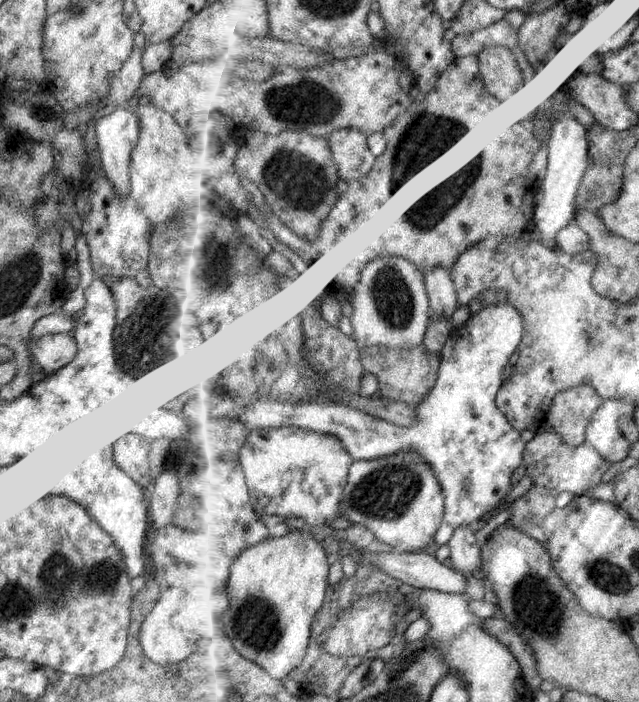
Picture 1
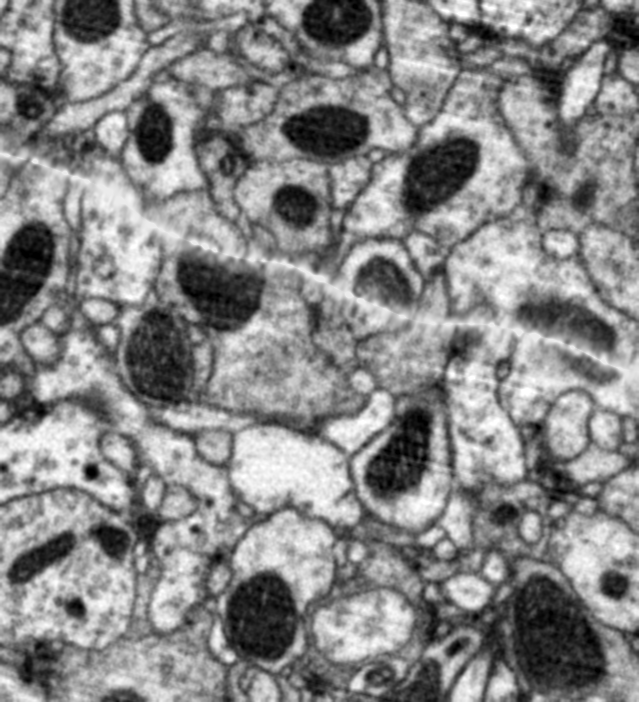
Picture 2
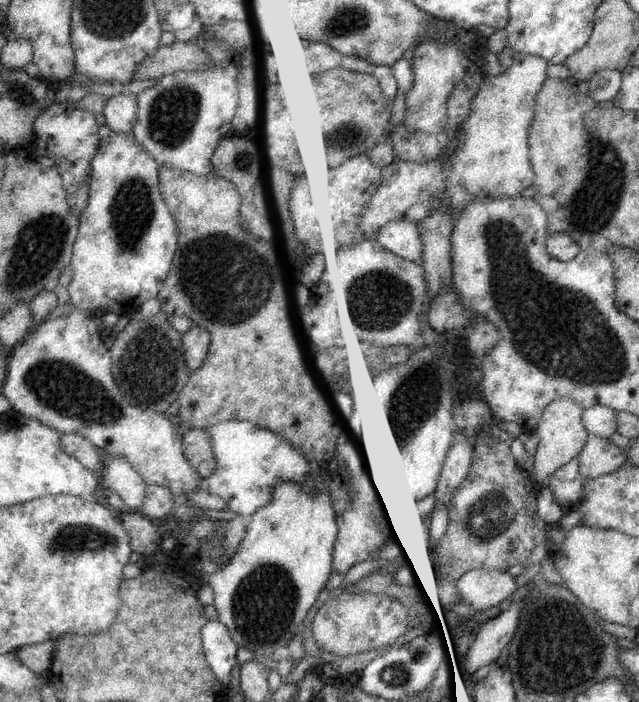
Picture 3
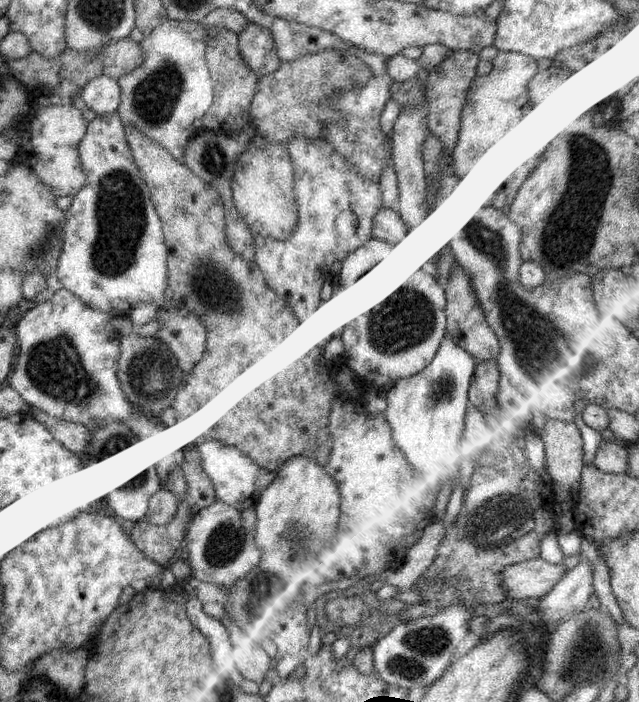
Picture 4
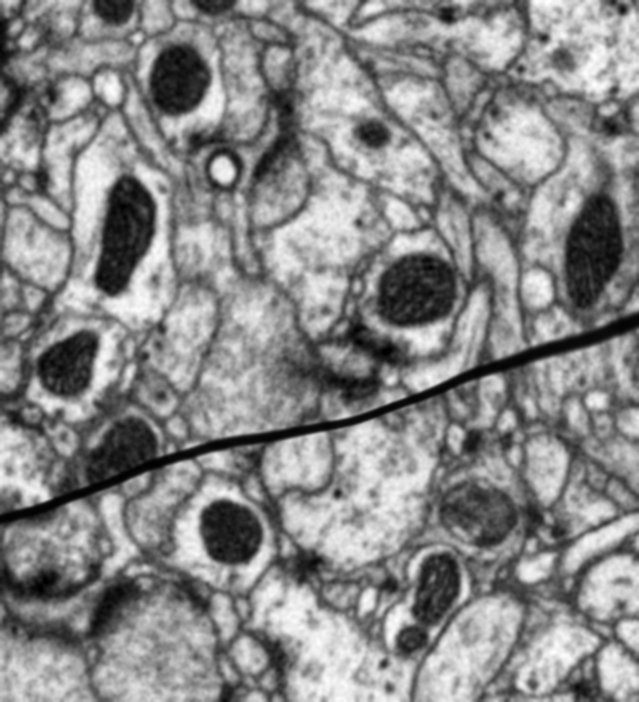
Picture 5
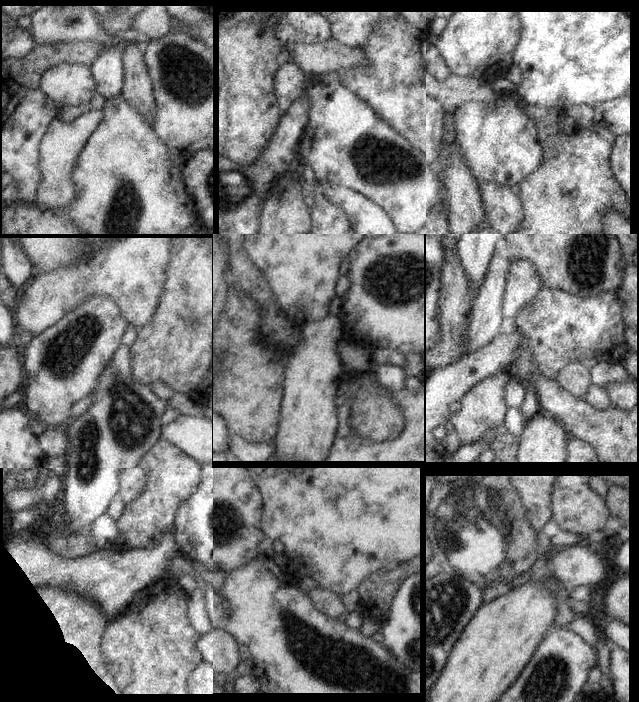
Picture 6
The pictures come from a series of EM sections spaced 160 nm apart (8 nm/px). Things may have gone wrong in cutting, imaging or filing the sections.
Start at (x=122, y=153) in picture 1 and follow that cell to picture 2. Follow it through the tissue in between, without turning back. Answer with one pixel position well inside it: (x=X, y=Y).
(x=112, y=131)

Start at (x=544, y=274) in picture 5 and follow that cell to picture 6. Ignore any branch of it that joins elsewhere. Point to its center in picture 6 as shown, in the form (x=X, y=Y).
(x=522, y=284)

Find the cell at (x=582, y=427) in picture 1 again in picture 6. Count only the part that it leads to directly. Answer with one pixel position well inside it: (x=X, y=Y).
(x=543, y=451)

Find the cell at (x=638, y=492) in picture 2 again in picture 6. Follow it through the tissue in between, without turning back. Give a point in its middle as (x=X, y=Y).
(x=576, y=510)

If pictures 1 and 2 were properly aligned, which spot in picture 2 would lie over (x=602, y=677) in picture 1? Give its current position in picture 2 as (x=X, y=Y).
(x=599, y=683)

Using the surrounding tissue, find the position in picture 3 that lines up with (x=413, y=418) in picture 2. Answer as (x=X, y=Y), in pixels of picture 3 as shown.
(x=402, y=418)

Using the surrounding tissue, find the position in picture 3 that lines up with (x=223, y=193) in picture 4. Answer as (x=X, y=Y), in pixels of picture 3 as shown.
(x=245, y=192)

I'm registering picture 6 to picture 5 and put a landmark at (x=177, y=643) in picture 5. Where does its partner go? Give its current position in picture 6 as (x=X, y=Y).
(x=169, y=637)

